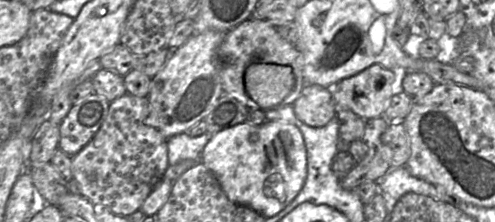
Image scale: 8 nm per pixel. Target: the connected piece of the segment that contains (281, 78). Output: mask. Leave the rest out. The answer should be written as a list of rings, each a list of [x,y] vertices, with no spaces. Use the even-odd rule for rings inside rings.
[[[253,63],[245,71],[245,90],[263,108],[276,108],[294,84],[292,69],[286,65]]]

